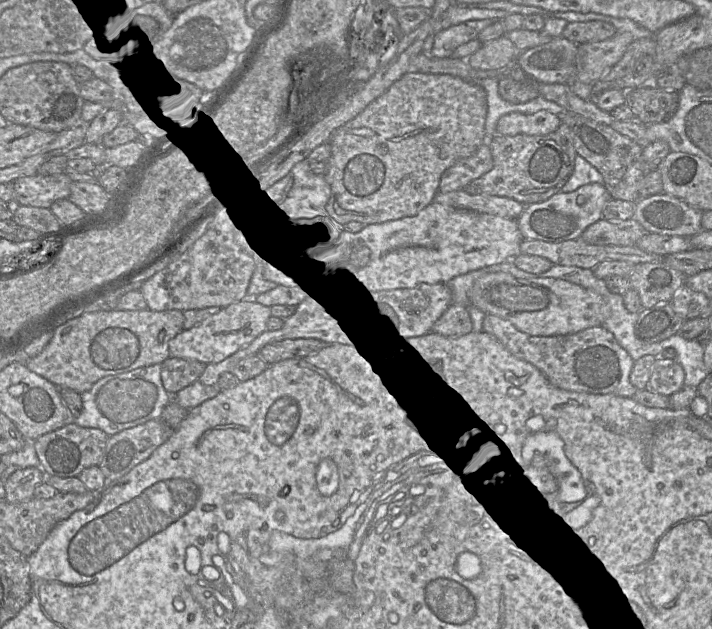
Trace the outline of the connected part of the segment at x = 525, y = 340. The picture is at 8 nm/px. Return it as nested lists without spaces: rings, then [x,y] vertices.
[[[486,314],[483,319],[483,332],[496,338],[515,357],[538,368],[547,380],[557,388],[596,395],[613,394],[627,398],[633,397],[637,392],[637,389],[630,382],[634,360],[619,345],[614,335],[601,325],[567,335],[531,336],[518,330],[512,323],[501,317]]]

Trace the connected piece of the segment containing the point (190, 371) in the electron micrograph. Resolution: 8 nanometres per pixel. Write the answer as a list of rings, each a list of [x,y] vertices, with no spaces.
[[[169,357],[161,364],[161,380],[164,389],[175,396],[183,388],[194,383],[204,372],[207,364],[178,357]]]

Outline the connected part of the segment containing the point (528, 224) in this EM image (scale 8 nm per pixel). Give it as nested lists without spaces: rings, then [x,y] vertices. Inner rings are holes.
[[[590,183],[577,190],[558,192],[545,201],[526,205],[518,217],[518,227],[524,240],[563,242],[579,238],[584,230],[602,218],[602,211],[611,196],[600,183]]]

